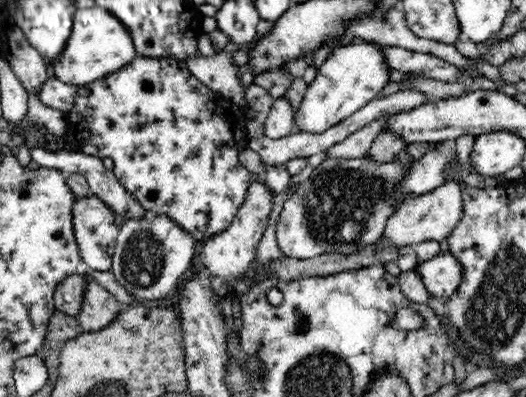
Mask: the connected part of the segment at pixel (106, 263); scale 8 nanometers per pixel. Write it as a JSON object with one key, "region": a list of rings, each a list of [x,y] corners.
{"region":[[[94,194],[89,197],[75,196],[72,211],[74,236],[83,262],[89,268],[99,272],[111,271],[113,251],[115,250],[120,230],[115,222],[114,211]]]}

